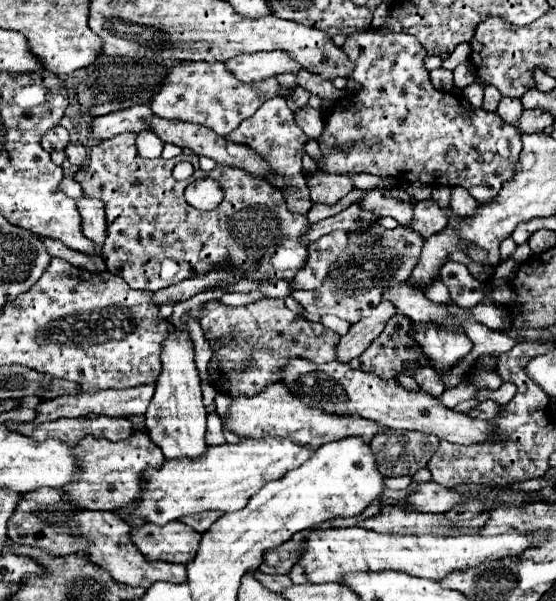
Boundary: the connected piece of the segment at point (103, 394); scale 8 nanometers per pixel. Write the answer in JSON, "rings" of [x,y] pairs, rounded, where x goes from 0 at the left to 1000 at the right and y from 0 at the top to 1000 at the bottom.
{"rings":[[[277,637],[234,644],[234,647],[191,647],[176,654],[144,654],[133,661],[101,661],[90,667],[76,667],[68,674],[68,691],[58,704],[83,704],[83,700],[101,700],[108,694],[158,694],[158,691],[194,691],[194,694],[227,694],[227,691],[259,691],[266,681],[266,671],[277,657]]]}

